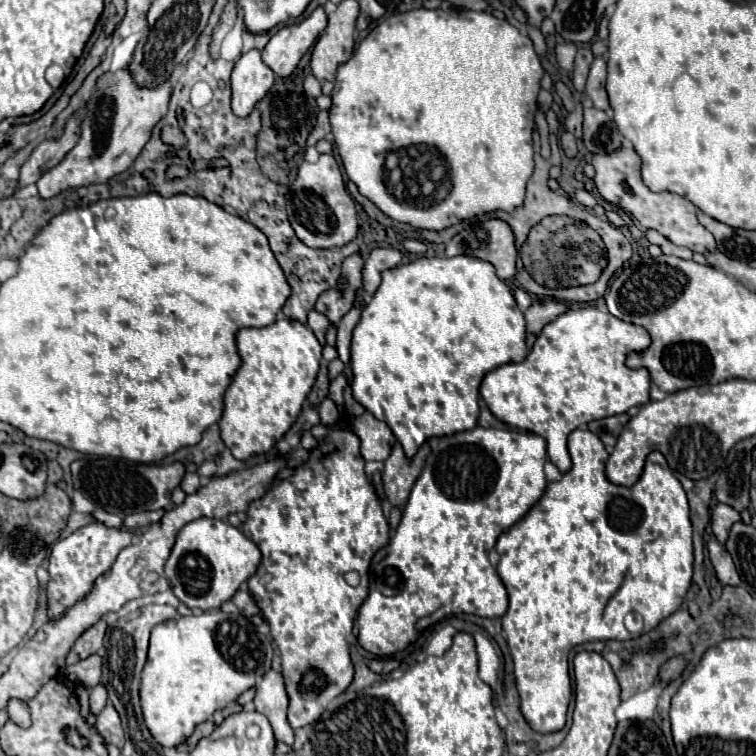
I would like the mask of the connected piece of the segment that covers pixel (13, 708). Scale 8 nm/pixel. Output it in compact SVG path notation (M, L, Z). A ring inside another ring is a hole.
M10 699L10 701L8 701L6 711L8 711L10 721L14 721L16 725L20 725L20 727L28 727L28 725L30 725L30 711L28 711L26 701Z

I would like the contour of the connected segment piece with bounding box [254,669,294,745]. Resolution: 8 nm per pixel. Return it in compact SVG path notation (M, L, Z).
M268 671L262 681L256 685L256 697L254 697L256 711L264 713L274 729L276 741L284 741L286 745L294 745L294 731L286 719L288 709L288 695L284 689L282 675L276 671Z

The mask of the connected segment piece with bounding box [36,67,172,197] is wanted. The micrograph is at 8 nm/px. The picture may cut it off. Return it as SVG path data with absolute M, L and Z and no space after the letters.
M130 67L104 73L92 91L86 113L80 121L80 139L66 153L66 157L46 171L36 183L40 195L52 197L66 189L86 187L92 183L106 183L118 173L124 173L142 147L148 143L154 125L166 115L172 95L172 83L166 79L160 87L136 87Z

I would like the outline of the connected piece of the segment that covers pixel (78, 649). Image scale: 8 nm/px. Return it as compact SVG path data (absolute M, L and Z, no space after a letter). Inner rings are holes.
M98 621L96 625L92 625L84 635L80 635L80 639L74 643L66 663L72 665L72 663L78 663L86 657L90 657L92 653L100 651L102 647L102 641L104 641L104 633L106 633L106 621Z

